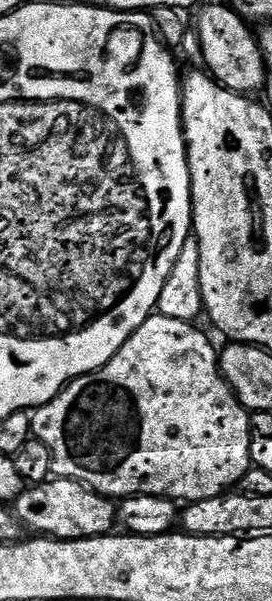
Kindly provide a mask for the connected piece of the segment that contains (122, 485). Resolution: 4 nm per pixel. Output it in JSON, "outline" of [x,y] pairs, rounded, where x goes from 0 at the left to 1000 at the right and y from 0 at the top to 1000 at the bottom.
{"outline":[[[566,522],[467,562],[467,569],[408,596],[408,602],[382,606],[360,619],[338,619],[316,626],[294,626],[265,632],[184,672],[132,681],[118,687],[121,725],[188,749],[199,787],[228,799],[272,799],[342,812],[368,825],[404,829],[456,829],[463,825],[610,825],[621,832],[654,835],[706,835],[757,832],[794,825],[831,824],[846,815],[868,814],[886,799],[915,787],[923,777],[923,715],[915,714],[919,687],[871,666],[853,642],[831,636],[813,621],[805,586],[783,572],[724,547],[721,537],[691,539],[658,536],[643,529],[614,529],[588,522]]]}

